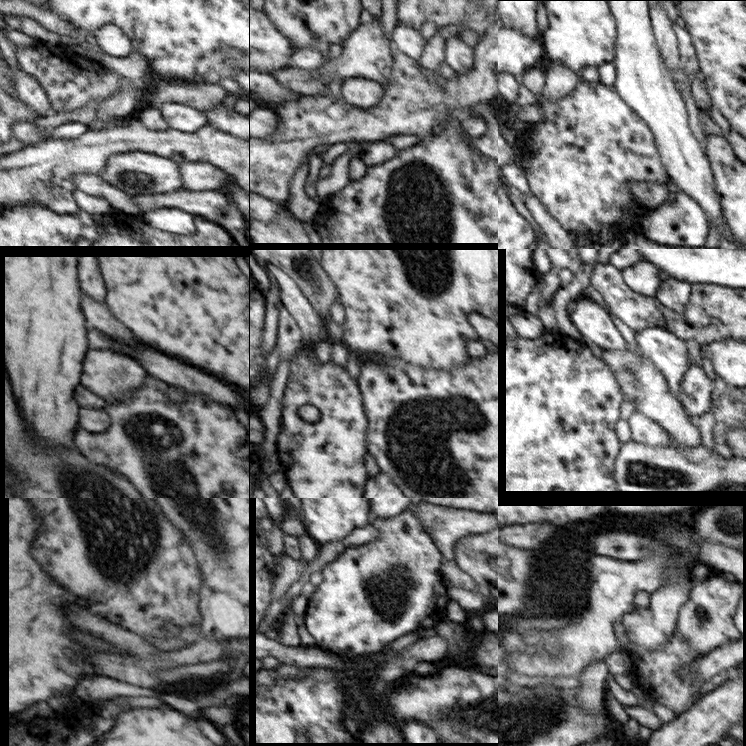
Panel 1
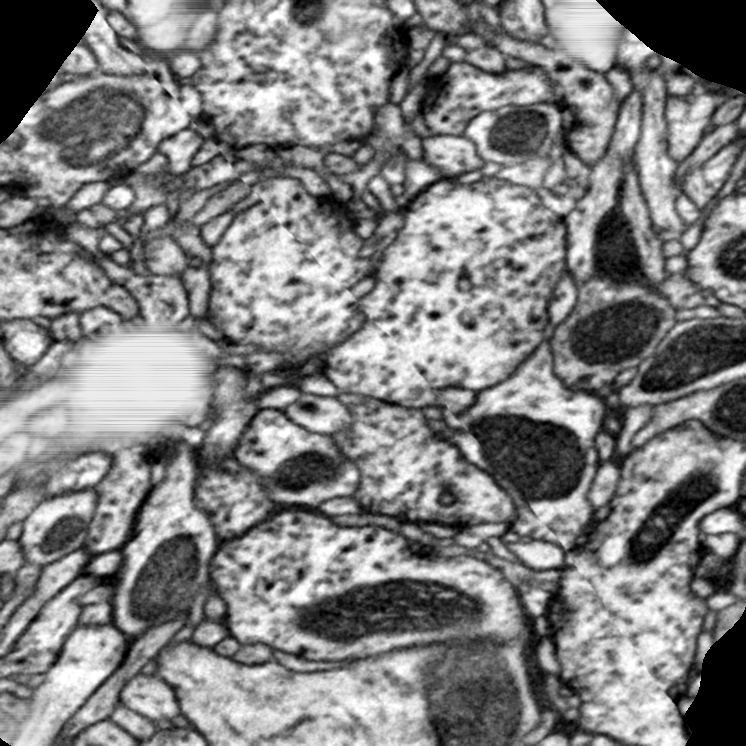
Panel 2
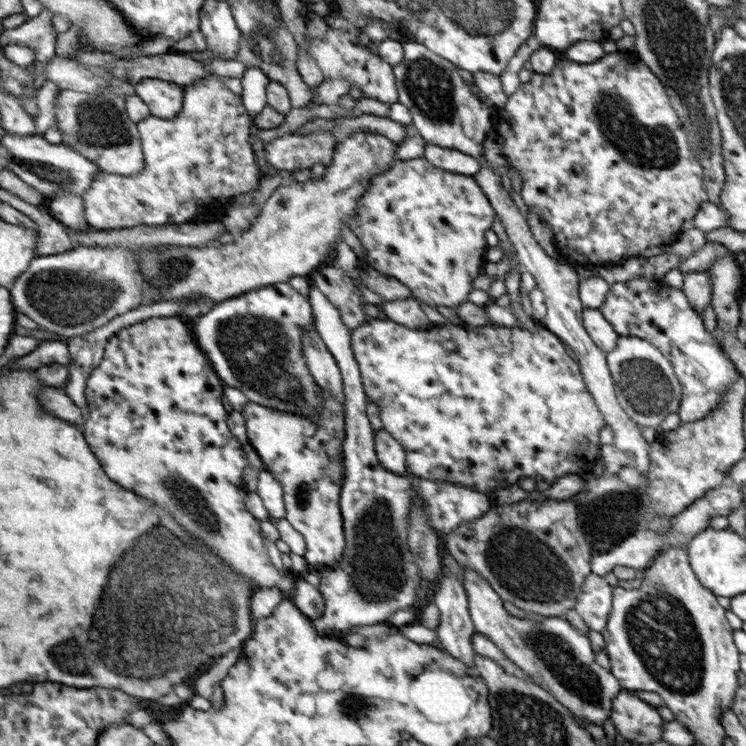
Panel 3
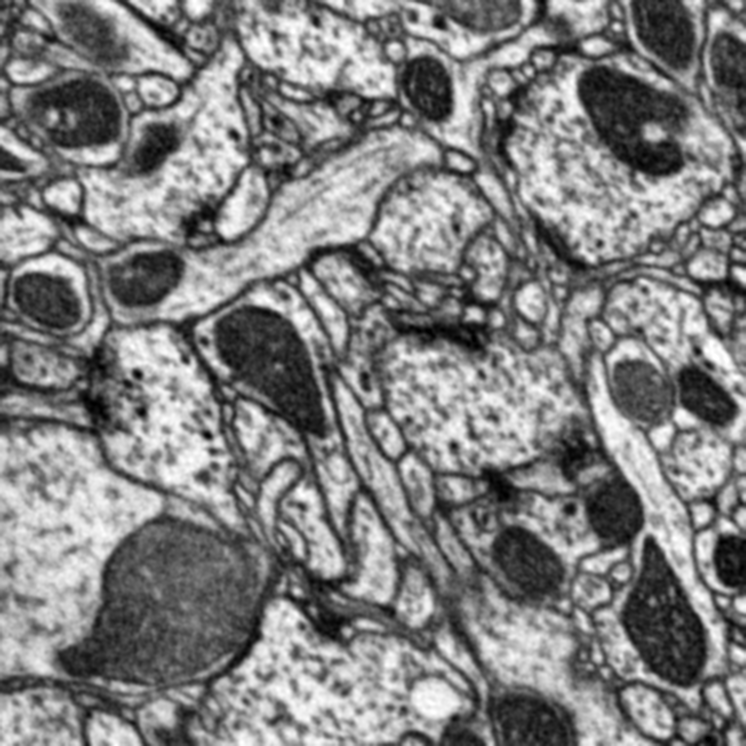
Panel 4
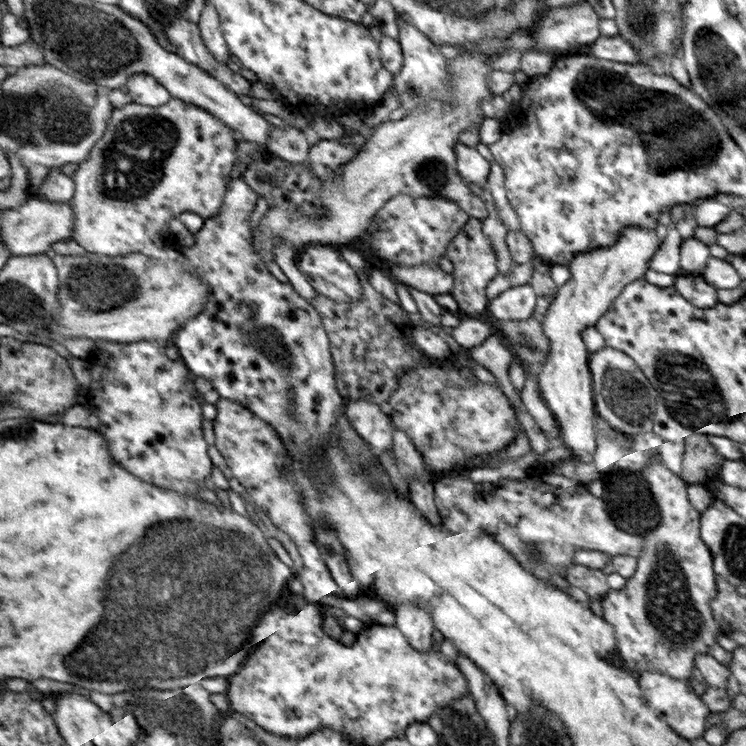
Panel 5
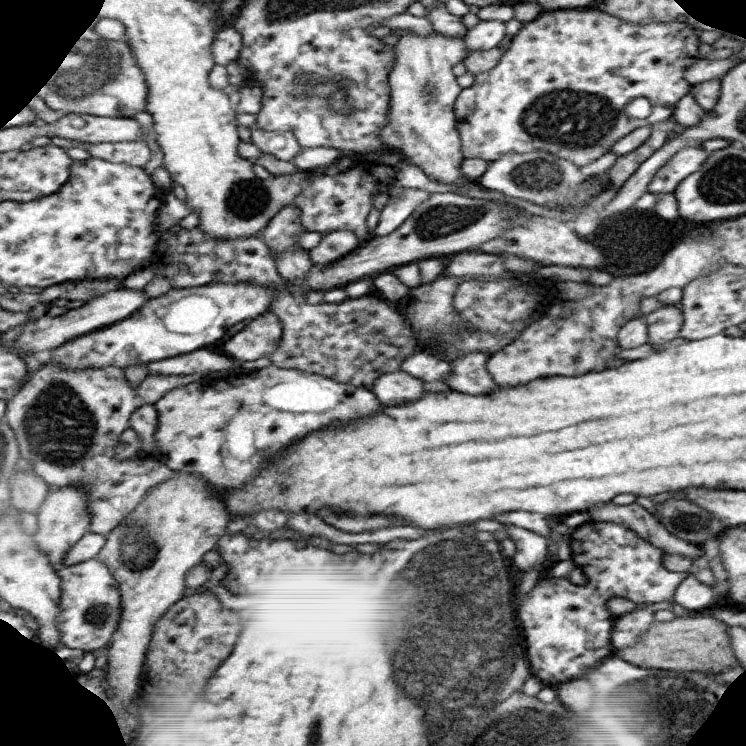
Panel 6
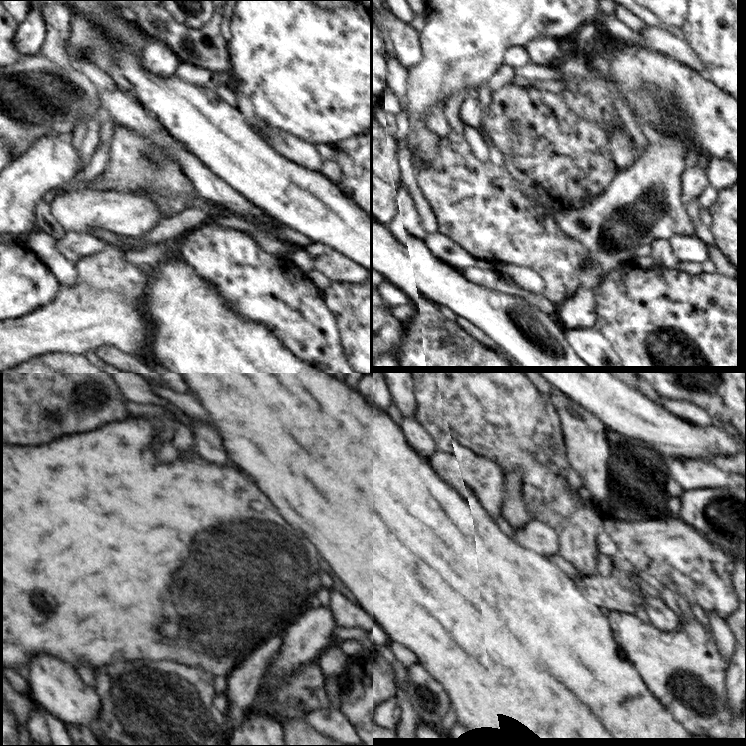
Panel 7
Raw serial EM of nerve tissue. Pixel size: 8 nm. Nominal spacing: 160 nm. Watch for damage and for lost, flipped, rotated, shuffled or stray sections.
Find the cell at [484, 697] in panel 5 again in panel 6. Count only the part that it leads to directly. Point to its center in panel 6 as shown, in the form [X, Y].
[734, 508]

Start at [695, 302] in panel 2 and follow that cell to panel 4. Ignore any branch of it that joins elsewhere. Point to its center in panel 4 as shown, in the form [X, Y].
[587, 592]

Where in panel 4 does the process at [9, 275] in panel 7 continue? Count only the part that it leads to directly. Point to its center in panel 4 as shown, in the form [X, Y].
[51, 293]

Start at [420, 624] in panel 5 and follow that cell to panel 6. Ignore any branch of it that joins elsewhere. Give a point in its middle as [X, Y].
[634, 517]

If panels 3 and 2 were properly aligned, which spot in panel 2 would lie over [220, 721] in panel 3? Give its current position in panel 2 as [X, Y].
[600, 690]

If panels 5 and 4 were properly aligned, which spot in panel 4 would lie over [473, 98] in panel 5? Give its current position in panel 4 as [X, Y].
[483, 93]

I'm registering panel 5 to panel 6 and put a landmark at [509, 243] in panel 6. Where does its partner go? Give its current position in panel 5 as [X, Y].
[548, 411]

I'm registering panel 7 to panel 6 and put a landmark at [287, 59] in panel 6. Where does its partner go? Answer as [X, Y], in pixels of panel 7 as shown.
[565, 102]

